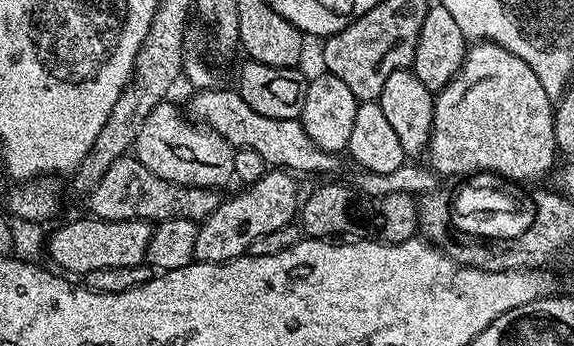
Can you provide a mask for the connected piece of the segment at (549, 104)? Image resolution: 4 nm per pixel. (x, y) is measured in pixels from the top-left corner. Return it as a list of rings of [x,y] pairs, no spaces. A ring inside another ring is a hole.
[[[476,41],[467,51],[467,59],[455,74],[455,79],[444,90],[438,91],[435,100],[435,115],[431,125],[429,166],[436,174],[498,174],[504,180],[535,182],[543,178],[555,166],[555,106],[553,99],[541,88],[537,72],[513,56],[496,42]]]

